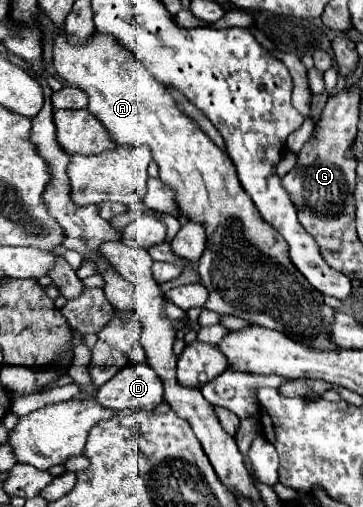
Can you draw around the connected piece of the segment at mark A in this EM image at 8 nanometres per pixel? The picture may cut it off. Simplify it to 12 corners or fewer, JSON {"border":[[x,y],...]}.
{"border":[[111,35],[53,61],[205,227],[205,307],[337,351],[229,155]]}

